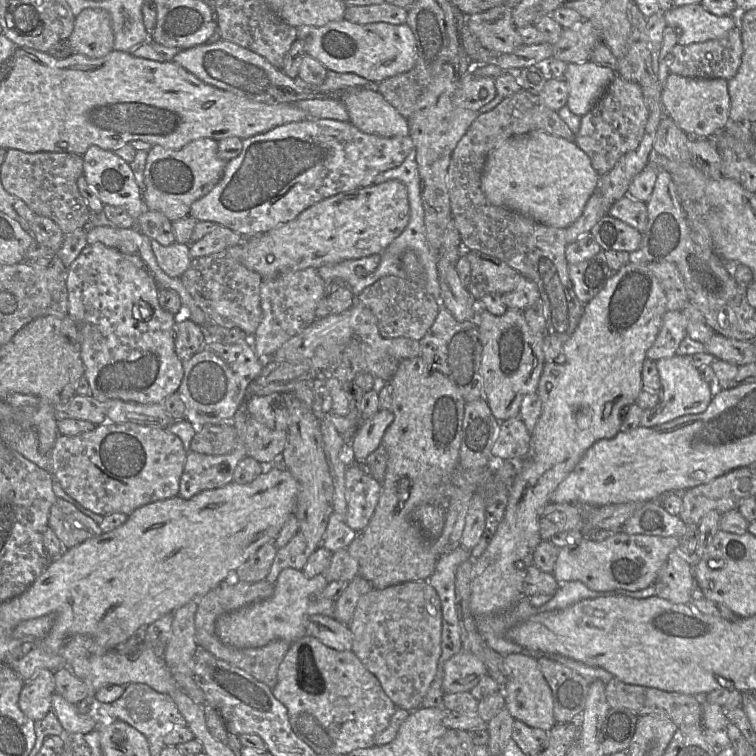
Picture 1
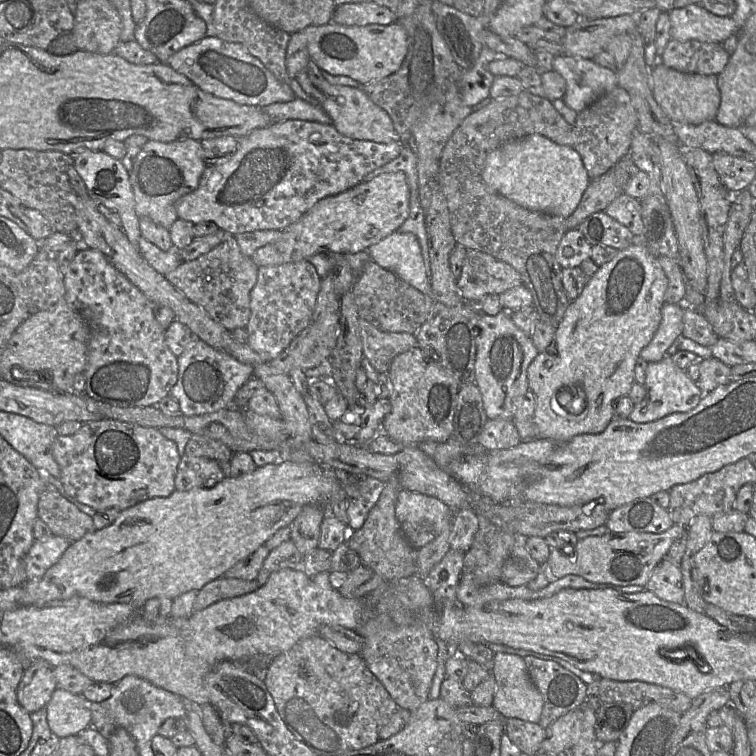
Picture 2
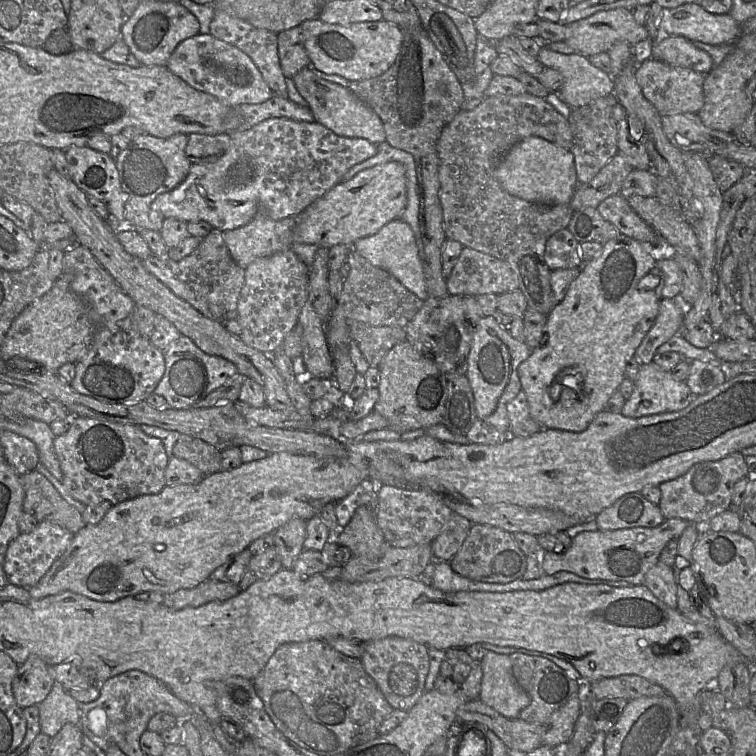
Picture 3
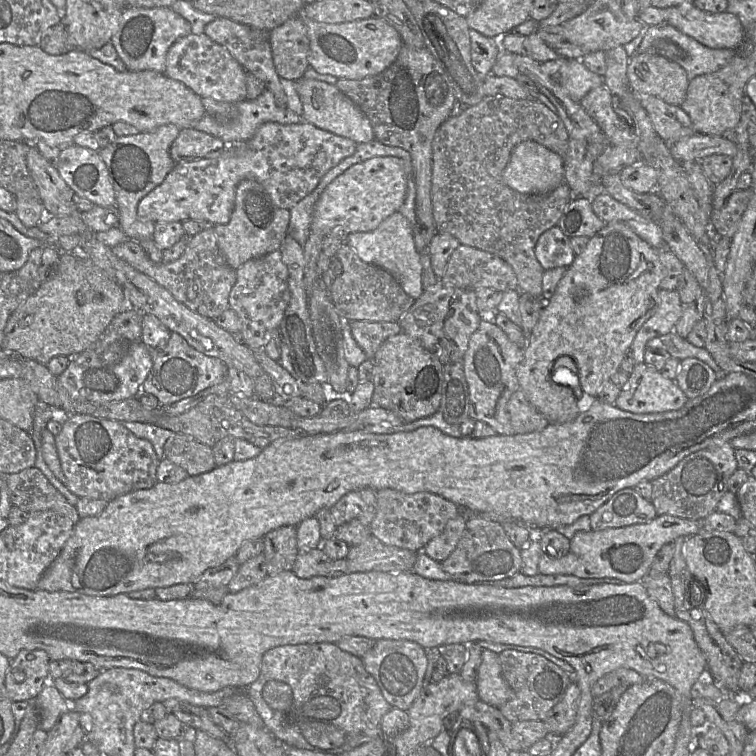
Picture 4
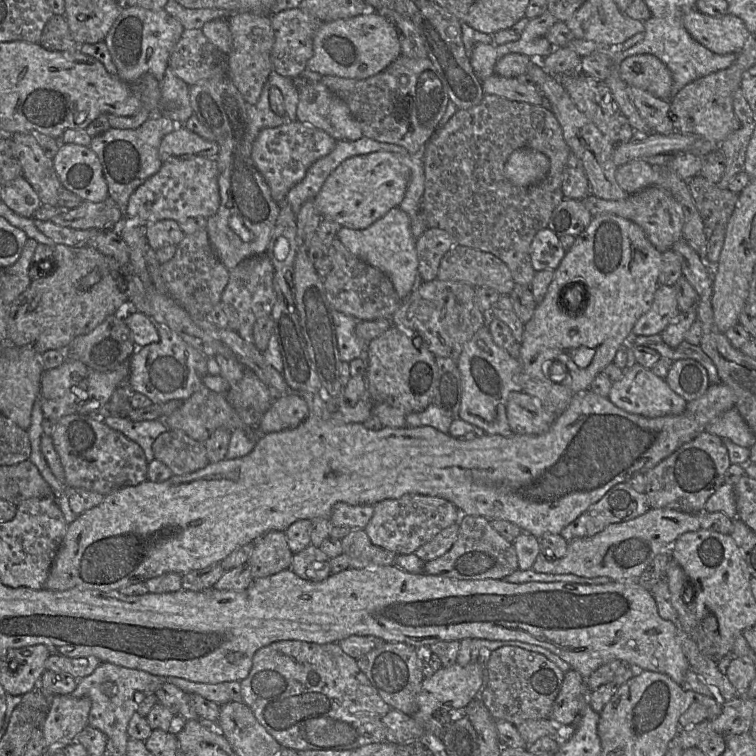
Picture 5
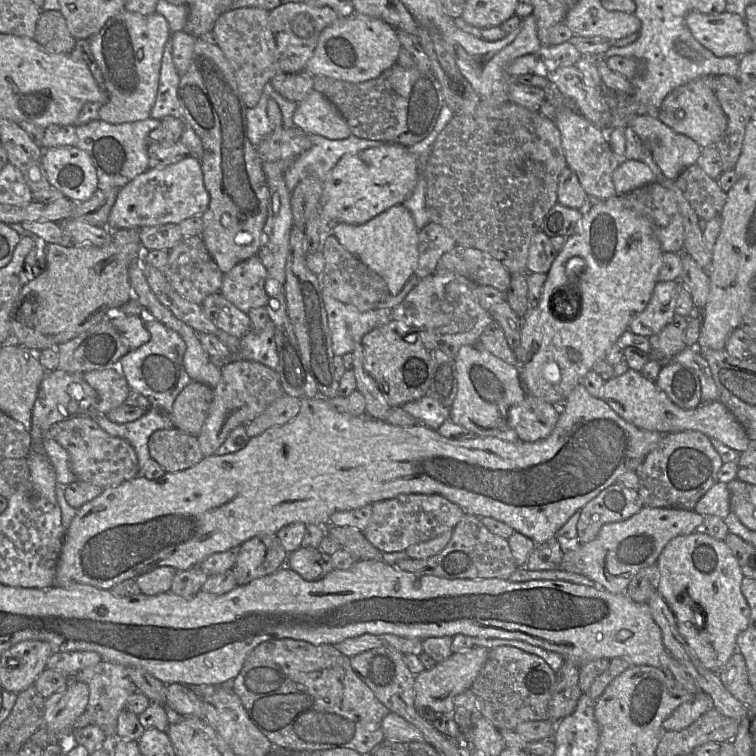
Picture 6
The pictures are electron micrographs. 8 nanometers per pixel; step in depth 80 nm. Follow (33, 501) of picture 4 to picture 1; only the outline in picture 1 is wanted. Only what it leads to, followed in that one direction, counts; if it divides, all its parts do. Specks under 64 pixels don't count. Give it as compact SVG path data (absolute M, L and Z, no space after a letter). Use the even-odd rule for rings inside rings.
M58 497L50 509L48 524L65 549L103 533L93 519L80 512L70 502Z

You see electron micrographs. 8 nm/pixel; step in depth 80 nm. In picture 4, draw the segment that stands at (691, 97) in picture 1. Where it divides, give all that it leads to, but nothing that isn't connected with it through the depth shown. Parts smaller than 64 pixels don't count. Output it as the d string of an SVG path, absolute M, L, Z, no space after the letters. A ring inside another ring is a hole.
M656 53L631 57L627 77L634 93L649 94L674 106L681 106L690 83L677 62Z

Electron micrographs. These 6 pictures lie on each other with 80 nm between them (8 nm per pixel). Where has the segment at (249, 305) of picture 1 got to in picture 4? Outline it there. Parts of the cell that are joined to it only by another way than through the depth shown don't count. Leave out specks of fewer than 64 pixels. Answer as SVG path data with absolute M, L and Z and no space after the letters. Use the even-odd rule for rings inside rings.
M212 227L186 238L187 244L183 254L170 263L151 261L141 245L133 240L113 246L112 252L169 291L178 302L199 315L213 320L229 308L229 294L235 285L236 273L220 252Z

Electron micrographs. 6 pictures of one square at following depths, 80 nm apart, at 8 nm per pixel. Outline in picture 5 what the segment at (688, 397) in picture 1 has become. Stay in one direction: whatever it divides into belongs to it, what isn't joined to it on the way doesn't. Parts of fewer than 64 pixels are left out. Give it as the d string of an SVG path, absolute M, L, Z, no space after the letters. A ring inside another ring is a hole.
M635 364L623 371L622 378L612 382L608 395L609 401L616 407L647 418L679 415L685 410L687 402L669 387L665 379L656 376L651 369Z

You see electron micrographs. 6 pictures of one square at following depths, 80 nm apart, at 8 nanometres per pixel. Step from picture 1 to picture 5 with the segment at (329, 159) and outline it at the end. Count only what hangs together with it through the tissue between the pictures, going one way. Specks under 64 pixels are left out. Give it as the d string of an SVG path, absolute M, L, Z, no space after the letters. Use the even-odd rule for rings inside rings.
M294 121L262 129L253 142L251 158L267 182L272 199L280 204L286 201L289 190L305 177L311 165L332 152L335 145L336 140L323 130ZM194 157L177 163L164 163L160 170L148 178L130 196L124 217L127 221L151 224L161 220L183 222L189 218L209 218L215 215L220 205L218 168L215 158Z

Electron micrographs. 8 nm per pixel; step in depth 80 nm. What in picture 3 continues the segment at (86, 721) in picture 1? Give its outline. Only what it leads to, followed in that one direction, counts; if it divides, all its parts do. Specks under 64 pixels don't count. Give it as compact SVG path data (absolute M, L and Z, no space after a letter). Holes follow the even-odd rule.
M57 682L38 707L41 732L50 737L55 736L66 723L80 724L80 703Z

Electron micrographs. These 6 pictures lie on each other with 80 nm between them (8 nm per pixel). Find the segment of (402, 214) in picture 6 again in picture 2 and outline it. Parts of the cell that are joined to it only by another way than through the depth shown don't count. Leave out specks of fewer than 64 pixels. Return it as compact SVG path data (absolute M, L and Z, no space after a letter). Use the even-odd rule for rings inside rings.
M396 231L370 246L366 252L376 265L395 273L423 294L432 296L421 248L413 234Z

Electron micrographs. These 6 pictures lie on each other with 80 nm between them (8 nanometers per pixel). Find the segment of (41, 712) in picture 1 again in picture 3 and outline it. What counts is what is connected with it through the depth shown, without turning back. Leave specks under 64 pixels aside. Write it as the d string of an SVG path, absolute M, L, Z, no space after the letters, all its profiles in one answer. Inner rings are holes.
M30 655L19 665L12 682L12 690L22 709L38 705L48 696L55 684L51 669L51 666L36 655Z

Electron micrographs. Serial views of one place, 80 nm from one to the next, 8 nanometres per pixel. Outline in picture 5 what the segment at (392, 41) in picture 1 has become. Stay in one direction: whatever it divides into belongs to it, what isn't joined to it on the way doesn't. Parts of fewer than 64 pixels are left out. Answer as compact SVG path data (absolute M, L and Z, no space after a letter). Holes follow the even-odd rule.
M374 10L350 18L322 23L313 40L313 55L306 69L351 80L365 80L379 74L401 55L401 45L393 26Z

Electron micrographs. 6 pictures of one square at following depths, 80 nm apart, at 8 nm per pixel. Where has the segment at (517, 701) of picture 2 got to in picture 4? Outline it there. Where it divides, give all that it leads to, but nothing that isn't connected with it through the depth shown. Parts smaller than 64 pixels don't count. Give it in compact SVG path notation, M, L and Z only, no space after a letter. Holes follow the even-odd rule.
M483 650L481 655L476 678L478 698L499 708L513 697L513 692L502 676L499 655L489 650Z

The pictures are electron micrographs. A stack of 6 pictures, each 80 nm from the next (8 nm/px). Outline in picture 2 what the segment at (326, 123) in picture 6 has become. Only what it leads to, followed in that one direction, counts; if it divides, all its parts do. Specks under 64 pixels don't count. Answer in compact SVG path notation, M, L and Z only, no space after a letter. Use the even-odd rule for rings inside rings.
M312 60L295 79L307 94L318 101L318 105L328 114L332 125L340 134L351 139L382 144L399 141L399 136L388 113L376 105L361 89L329 83L323 77L322 70Z

